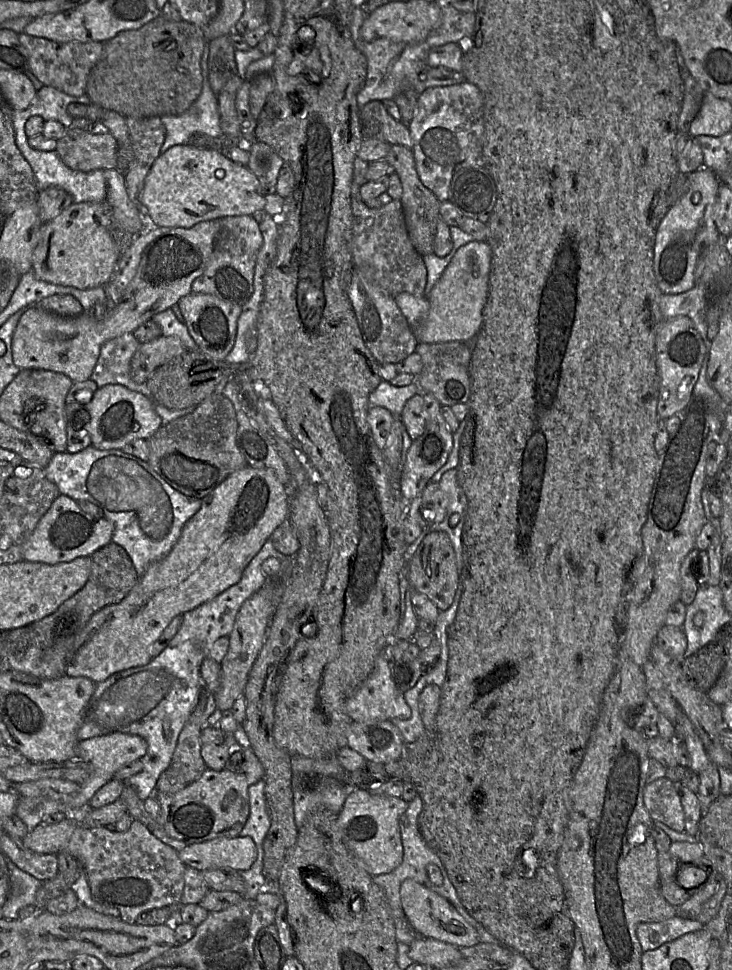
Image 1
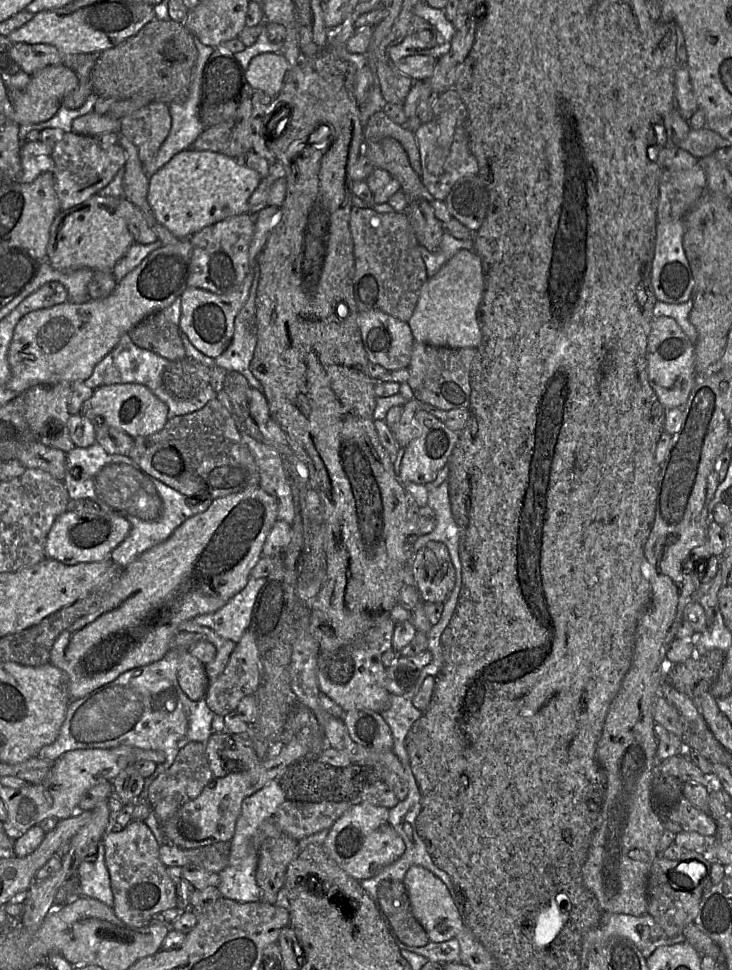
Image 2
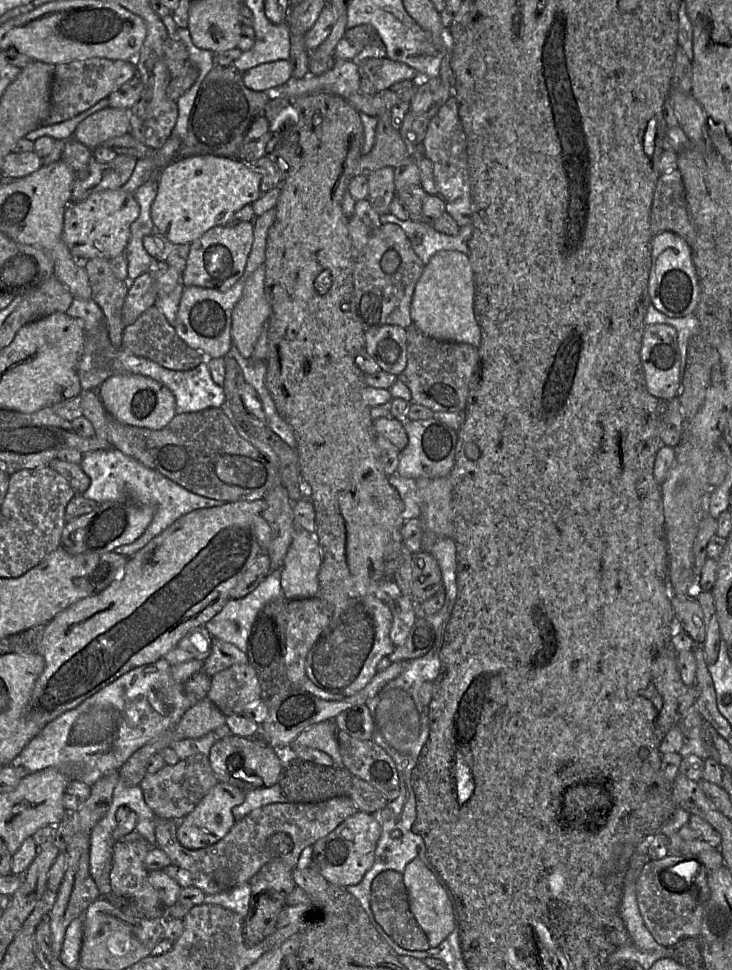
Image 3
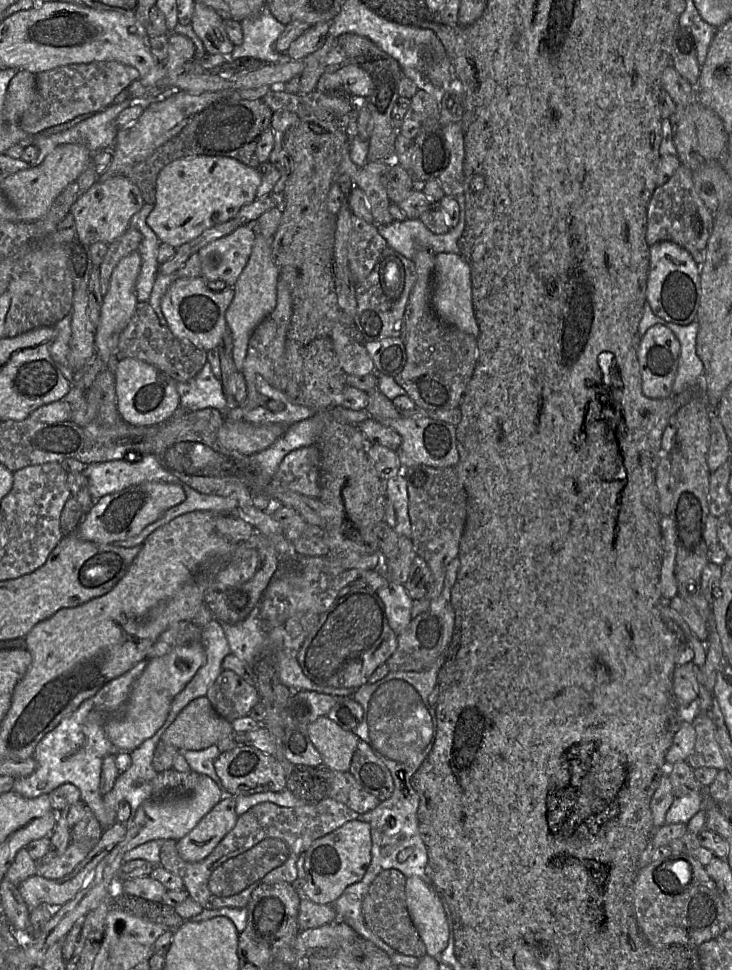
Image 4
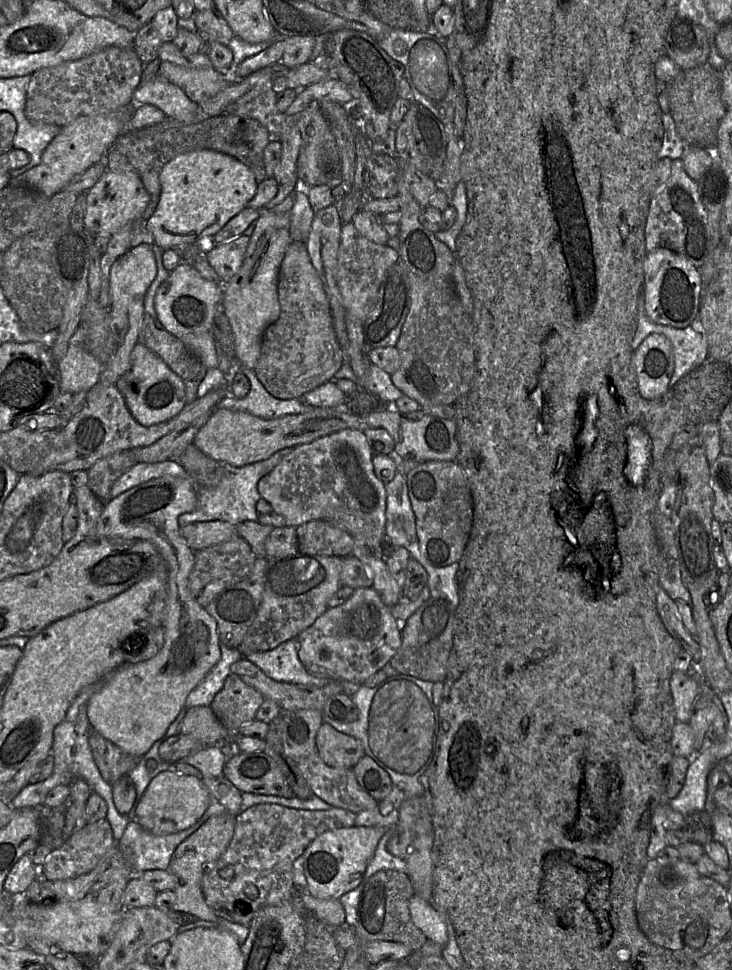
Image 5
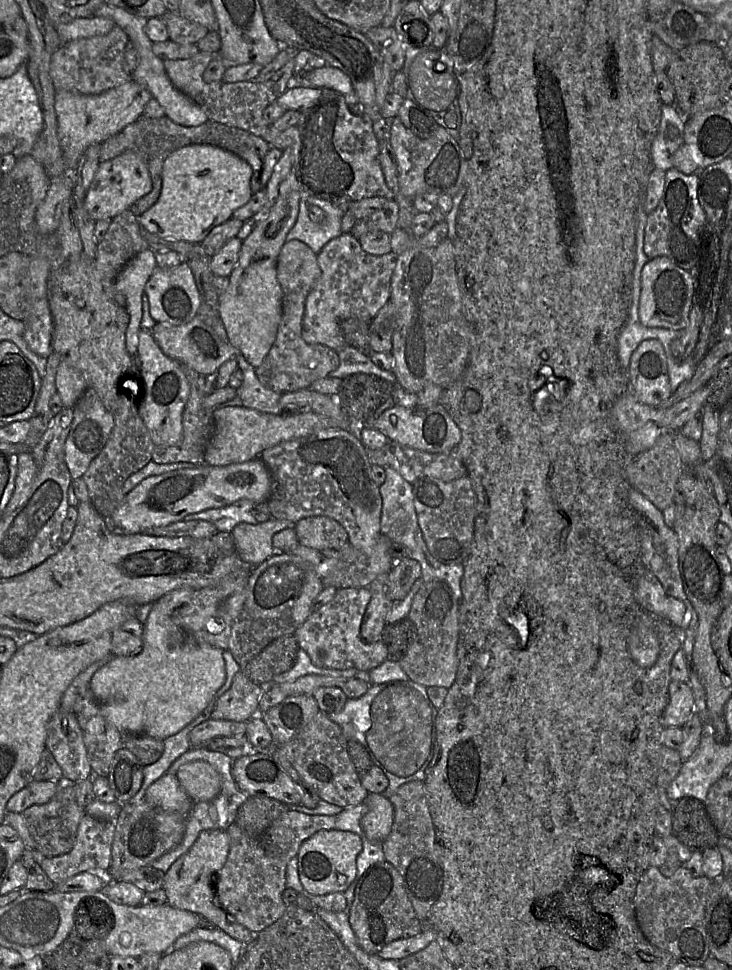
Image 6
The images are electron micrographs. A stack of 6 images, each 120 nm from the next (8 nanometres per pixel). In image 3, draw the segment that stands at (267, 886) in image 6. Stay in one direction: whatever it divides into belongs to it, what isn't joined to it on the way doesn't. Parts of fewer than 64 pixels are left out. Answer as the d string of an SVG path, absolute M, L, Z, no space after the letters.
M334 797L316 803L273 803L262 806L236 821L224 838L200 849L188 849L177 839L177 822L156 819L154 846L162 849L171 861L190 872L193 886L206 895L229 891L250 882L267 863L279 861L293 871L304 848L335 830L344 820L359 811L350 797Z

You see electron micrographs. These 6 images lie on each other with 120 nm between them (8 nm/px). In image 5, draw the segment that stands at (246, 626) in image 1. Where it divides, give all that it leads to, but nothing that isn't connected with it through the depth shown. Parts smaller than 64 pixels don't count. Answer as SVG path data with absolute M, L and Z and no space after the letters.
M229 674L222 689L214 696L211 709L231 732L256 718L263 695L235 674Z

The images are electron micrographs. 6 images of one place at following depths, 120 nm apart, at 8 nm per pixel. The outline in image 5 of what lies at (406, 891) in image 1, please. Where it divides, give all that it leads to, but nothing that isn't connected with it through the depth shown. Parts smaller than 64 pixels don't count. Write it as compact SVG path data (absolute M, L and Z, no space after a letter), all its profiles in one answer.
M415 893L409 901L409 910L414 925L428 940L444 948L448 942L447 926L434 905Z

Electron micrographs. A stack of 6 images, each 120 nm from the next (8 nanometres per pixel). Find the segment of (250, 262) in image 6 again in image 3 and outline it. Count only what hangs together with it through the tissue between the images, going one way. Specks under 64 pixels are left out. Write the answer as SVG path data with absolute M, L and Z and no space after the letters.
M259 266L247 279L242 296L231 316L231 341L244 358L250 358L257 339L271 315L265 288L265 266Z

